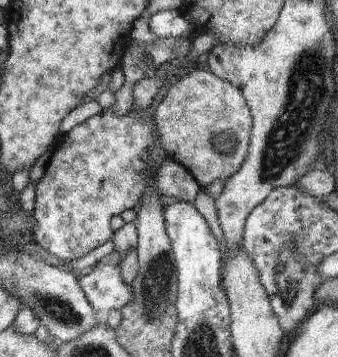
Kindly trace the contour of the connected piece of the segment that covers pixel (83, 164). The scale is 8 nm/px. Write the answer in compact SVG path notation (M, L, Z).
M110 108L89 118L83 124L73 128L68 134L60 135L56 150L46 168L44 176L37 184L35 192L35 210L32 212L36 226L34 240L48 253L59 257L61 262L70 262L88 255L97 247L105 244L114 236L110 221L125 210L136 210L147 183L153 183L162 196L171 196L177 200L194 203L199 191L193 176L177 162L167 158L156 173L155 179L148 178L146 160L152 136L157 131L150 113L141 117L131 112L118 116Z

